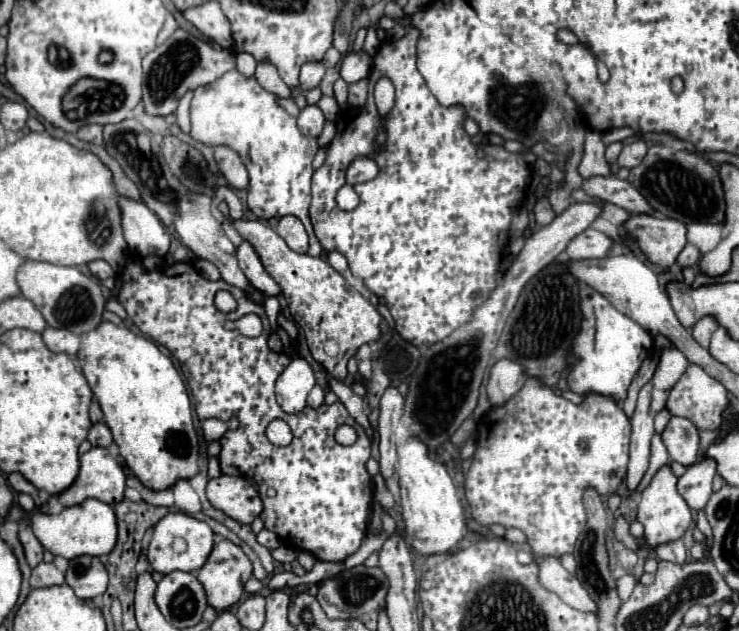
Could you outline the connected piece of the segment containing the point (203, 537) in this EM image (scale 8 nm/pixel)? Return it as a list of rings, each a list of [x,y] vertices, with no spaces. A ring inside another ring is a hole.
[[[171,512],[165,518],[161,518],[153,528],[153,538],[149,544],[149,562],[151,562],[151,568],[161,574],[169,574],[175,570],[195,572],[207,562],[211,548],[213,548],[213,532],[205,522],[195,520],[193,516],[187,516],[183,512]],[[177,538],[183,538],[187,544],[187,548],[183,552],[173,550],[173,544]]]

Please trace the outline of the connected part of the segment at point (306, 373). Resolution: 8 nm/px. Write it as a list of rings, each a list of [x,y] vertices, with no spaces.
[[[293,358],[291,364],[281,372],[275,384],[277,402],[287,414],[297,414],[305,408],[307,394],[315,386],[311,366],[303,358]]]

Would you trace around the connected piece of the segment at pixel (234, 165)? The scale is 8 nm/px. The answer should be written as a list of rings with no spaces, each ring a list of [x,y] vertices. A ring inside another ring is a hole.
[[[217,146],[215,148],[215,160],[217,160],[219,170],[223,172],[223,176],[227,178],[227,184],[231,188],[247,188],[247,184],[249,184],[247,168],[241,162],[237,152],[233,152],[227,146]]]

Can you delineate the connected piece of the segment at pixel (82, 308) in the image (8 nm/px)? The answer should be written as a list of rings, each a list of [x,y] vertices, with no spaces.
[[[29,260],[17,270],[17,284],[21,294],[41,310],[51,328],[65,328],[75,334],[85,334],[87,330],[95,330],[101,322],[101,314],[105,310],[101,284],[95,276],[85,276],[73,266],[55,266]]]

